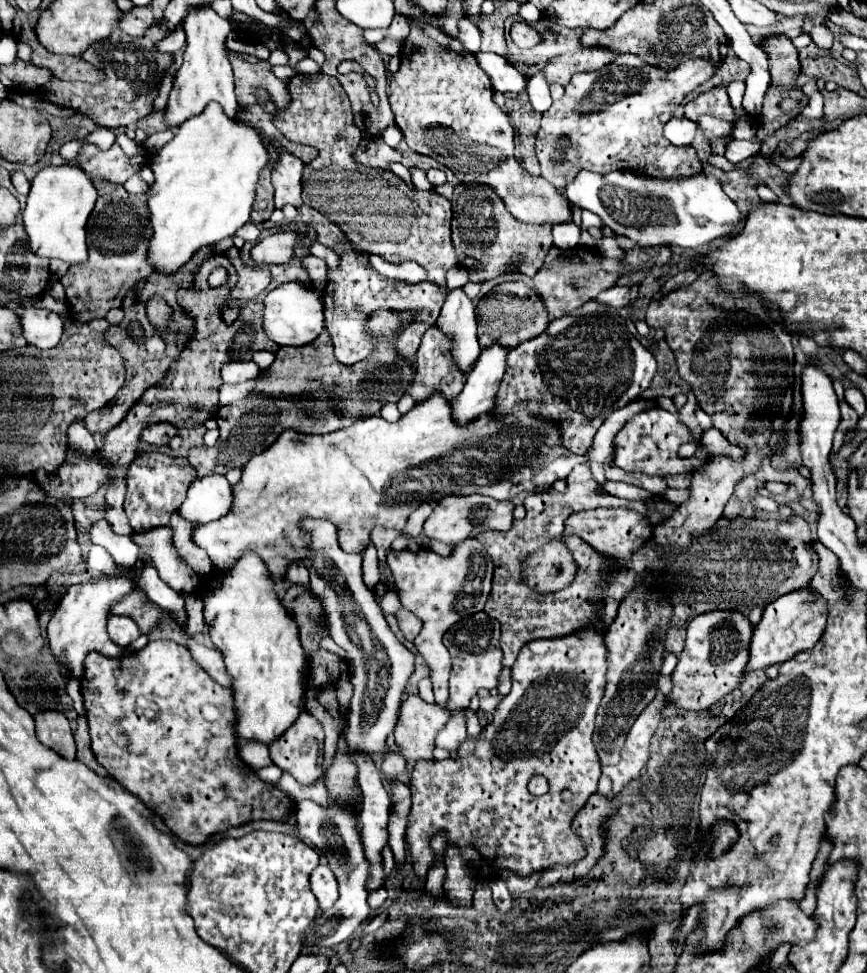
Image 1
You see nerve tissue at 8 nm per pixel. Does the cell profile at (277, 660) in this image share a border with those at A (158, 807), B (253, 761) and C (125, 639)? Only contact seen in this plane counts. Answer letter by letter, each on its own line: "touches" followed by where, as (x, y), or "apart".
A: touches (235, 716)
B: touches (254, 740)
C: apart

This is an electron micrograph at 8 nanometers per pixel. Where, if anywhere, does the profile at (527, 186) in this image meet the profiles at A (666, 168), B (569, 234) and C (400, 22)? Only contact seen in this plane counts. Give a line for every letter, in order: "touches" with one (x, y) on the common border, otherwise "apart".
A: touches (551, 183)
B: touches (561, 223)
C: touches (410, 29)

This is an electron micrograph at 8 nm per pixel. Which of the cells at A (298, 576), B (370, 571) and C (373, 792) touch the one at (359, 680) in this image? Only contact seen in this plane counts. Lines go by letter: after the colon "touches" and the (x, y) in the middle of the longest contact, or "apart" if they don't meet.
A: touches (308, 573)
B: touches (362, 578)
C: touches (362, 753)

